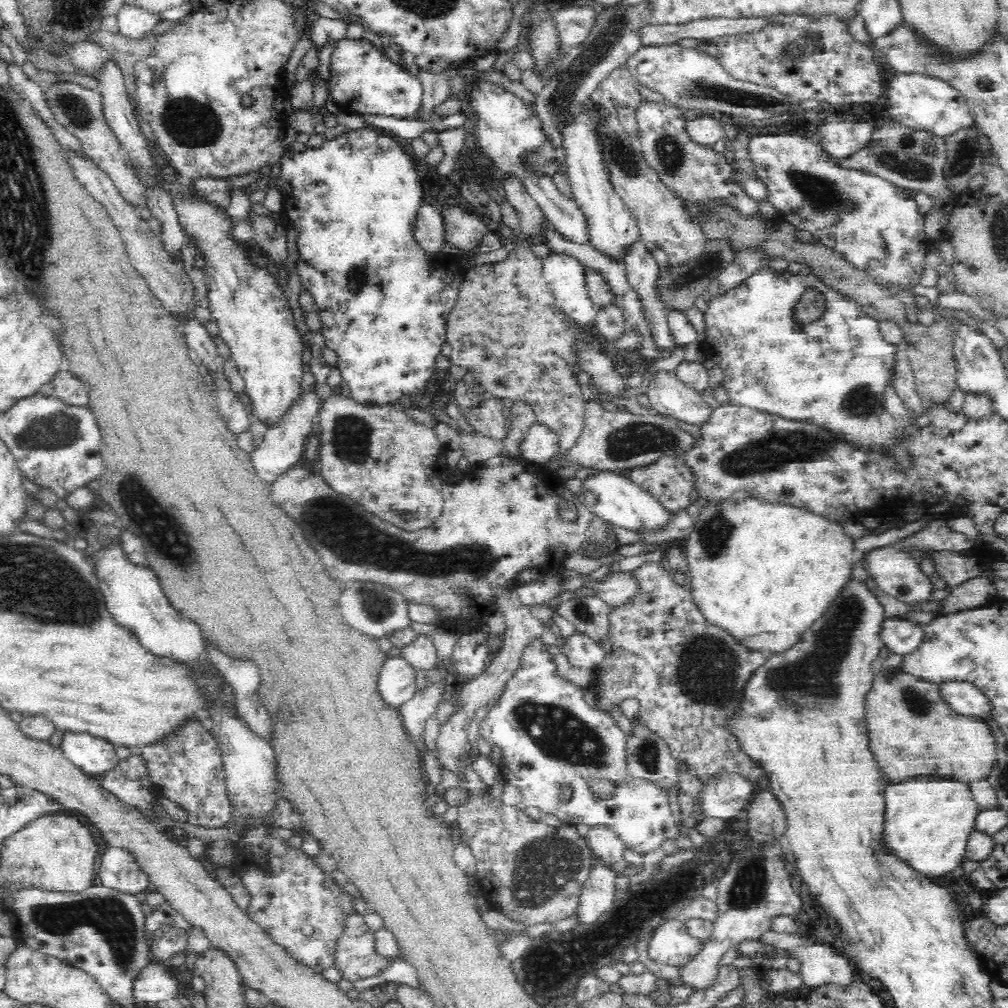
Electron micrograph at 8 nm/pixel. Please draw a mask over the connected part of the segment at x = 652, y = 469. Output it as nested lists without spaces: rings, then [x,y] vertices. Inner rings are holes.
[[[664,455],[648,467],[631,469],[629,479],[648,489],[652,496],[674,514],[690,506],[694,476],[684,458]]]

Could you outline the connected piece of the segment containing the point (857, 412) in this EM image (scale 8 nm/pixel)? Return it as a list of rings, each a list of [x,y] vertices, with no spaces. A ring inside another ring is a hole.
[[[766,267],[758,270],[755,276],[748,278],[746,283],[740,284],[734,290],[728,290],[728,292],[718,296],[706,296],[708,308],[703,313],[704,330],[702,330],[702,333],[704,333],[704,340],[702,340],[701,344],[707,358],[722,370],[724,378],[722,378],[721,386],[726,389],[730,404],[753,408],[760,412],[770,412],[783,416],[788,420],[812,420],[816,424],[823,424],[824,428],[830,428],[834,432],[850,437],[851,440],[859,441],[859,444],[880,444],[881,441],[888,440],[892,433],[897,435],[897,430],[904,424],[905,417],[908,416],[910,411],[904,406],[903,400],[892,387],[892,354],[896,346],[884,341],[878,330],[877,322],[864,316],[858,305],[848,301],[839,292],[825,286],[815,275],[794,276],[794,274],[790,273],[788,270],[783,272],[783,270],[773,270]],[[809,287],[814,287],[814,289],[824,294],[826,308],[824,308],[824,314],[818,320],[802,324],[796,322],[798,320],[794,320],[794,309],[796,304],[800,302],[800,297],[804,294],[804,291]]]

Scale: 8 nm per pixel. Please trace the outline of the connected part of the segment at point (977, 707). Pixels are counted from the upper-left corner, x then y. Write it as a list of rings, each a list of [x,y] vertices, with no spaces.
[[[969,682],[944,683],[941,685],[943,698],[962,716],[968,716],[979,722],[994,725],[992,701]]]

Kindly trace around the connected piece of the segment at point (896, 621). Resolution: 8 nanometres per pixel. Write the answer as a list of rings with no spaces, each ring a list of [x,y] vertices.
[[[890,617],[883,622],[881,639],[890,652],[907,655],[914,652],[925,637],[926,625],[917,620],[903,617]]]

